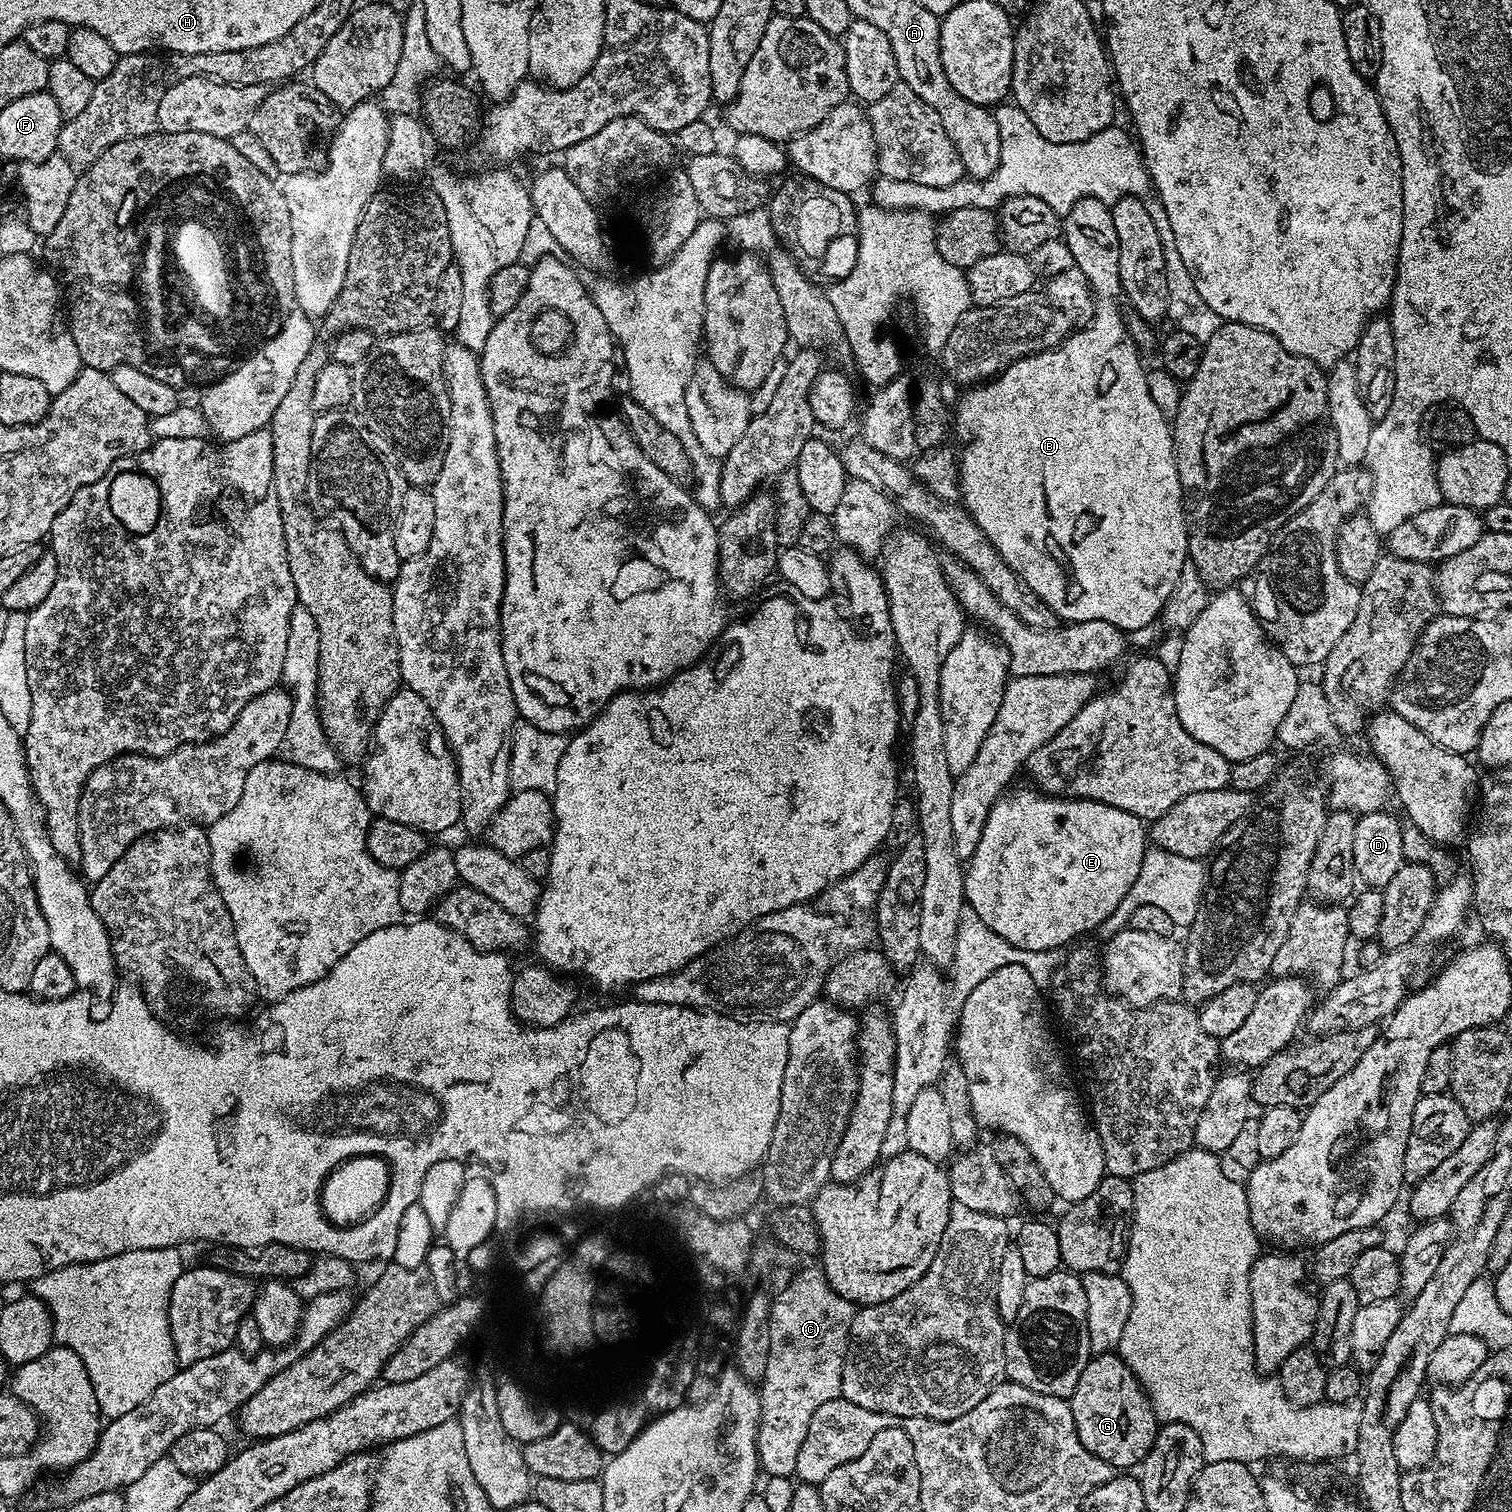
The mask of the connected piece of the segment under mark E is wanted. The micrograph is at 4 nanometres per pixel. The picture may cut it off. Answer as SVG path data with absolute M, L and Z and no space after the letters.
M1032 786L1015 788L1005 791L986 818L986 826L982 830L978 850L974 850L972 859L966 864L964 898L967 907L972 908L974 914L978 914L978 918L982 918L982 922L986 922L986 926L990 926L990 930L994 930L994 934L998 934L998 938L1006 938L1006 942L1031 952L1060 950L1063 949L1063 944L1069 943L1068 945L1071 945L1076 942L1071 942L1071 940L1076 940L1079 936L1086 935L1087 932L1089 934L1095 933L1096 927L1102 922L1106 922L1106 918L1110 918L1110 914L1114 914L1118 902L1122 902L1122 898L1126 898L1126 890L1130 890L1130 886L1134 886L1134 878L1138 878L1138 870L1142 870L1146 851L1146 824L1134 814L1123 812L1114 806L1106 806L1102 802L1038 794L1037 789Z

